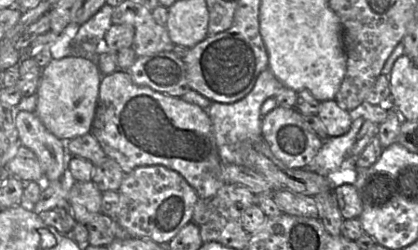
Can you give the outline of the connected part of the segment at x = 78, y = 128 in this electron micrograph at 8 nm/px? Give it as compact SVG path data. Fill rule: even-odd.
M74 56L52 59L41 70L35 113L49 132L64 142L90 133L102 76L95 62Z

